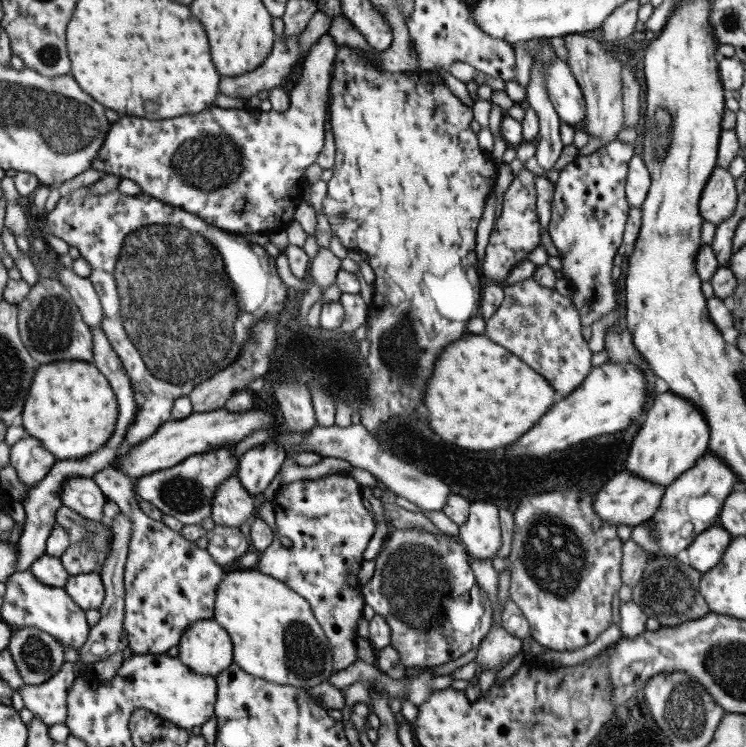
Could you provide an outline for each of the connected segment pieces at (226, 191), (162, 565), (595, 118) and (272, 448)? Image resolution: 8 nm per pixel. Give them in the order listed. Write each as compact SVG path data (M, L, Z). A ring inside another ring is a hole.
M325 33L321 35L315 44L312 44L306 51L305 56L300 60L301 76L289 92L289 105L284 112L276 112L270 109L268 112L260 111L257 108L244 107L241 109L232 108L207 108L197 114L185 114L177 116L171 120L145 120L145 118L135 118L135 116L123 116L109 125L109 130L105 133L105 138L101 143L100 150L97 151L96 158L92 160L89 168L100 170L104 174L115 174L120 179L132 180L145 195L163 201L165 204L182 208L185 212L193 213L201 217L206 223L219 227L223 231L230 233L271 233L285 229L292 221L292 214L296 209L296 204L301 202L300 193L305 184L304 170L310 164L315 163L316 156L323 146L323 130L325 130L325 107L328 104L328 88L330 82L330 70L337 49L337 44Z
M112 465L94 472L93 482L99 487L106 500L117 504L121 513L125 513L131 523L131 538L123 573L124 586L124 613L122 618L123 632L126 636L128 647L133 654L145 653L165 654L171 646L178 646L179 639L185 629L196 620L211 619L215 591L221 577L224 575L221 565L217 565L210 558L205 549L195 545L194 541L181 536L180 531L168 529L161 521L151 520L141 512L137 506L139 498L133 489L133 482L127 476L121 474Z
M566 34L561 36L565 40L566 59L573 79L579 85L585 105L585 116L578 127L590 139L593 137L602 142L602 146L615 141L617 132L624 128L622 111L621 69L620 59L622 51L615 56L608 51L600 41L586 35Z
M268 441L248 448L238 457L236 477L241 486L254 498L262 494L273 476L280 470L284 458L283 449Z

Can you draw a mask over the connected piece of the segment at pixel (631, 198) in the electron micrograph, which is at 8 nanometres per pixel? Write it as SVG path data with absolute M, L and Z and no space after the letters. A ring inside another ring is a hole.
M634 154L628 160L624 180L624 195L629 207L640 208L650 185L650 176L642 158Z

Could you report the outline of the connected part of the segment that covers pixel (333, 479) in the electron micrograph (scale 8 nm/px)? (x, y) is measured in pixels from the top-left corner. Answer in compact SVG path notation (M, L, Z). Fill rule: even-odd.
M326 474L325 476L320 476L315 480L307 480L298 478L293 482L288 482L287 484L281 484L278 491L275 492L274 497L270 501L273 512L274 512L274 523L275 523L275 532L272 537L271 544L264 548L261 551L261 556L256 565L253 567L257 571L266 574L267 576L272 576L275 580L281 581L283 584L288 585L289 588L293 589L293 592L296 592L301 598L304 598L310 606L312 615L315 617L315 620L319 623L319 626L322 628L324 635L327 637L327 642L330 646L331 653L331 668L333 671L338 671L344 668L347 668L351 663L355 662L357 654L355 653L355 638L357 622L359 618L362 617L361 609L364 605L363 597L361 596L360 587L357 573L362 564L362 554L365 550L366 544L370 539L370 536L374 533L374 521L372 520L371 512L367 511L362 502L362 495L360 493L361 486L355 482L353 477L348 474ZM280 538L285 538L285 542L280 541Z

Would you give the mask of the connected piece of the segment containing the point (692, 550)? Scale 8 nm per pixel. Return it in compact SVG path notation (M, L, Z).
M719 524L700 531L685 550L687 564L701 574L707 572L719 562L730 539L730 534Z

